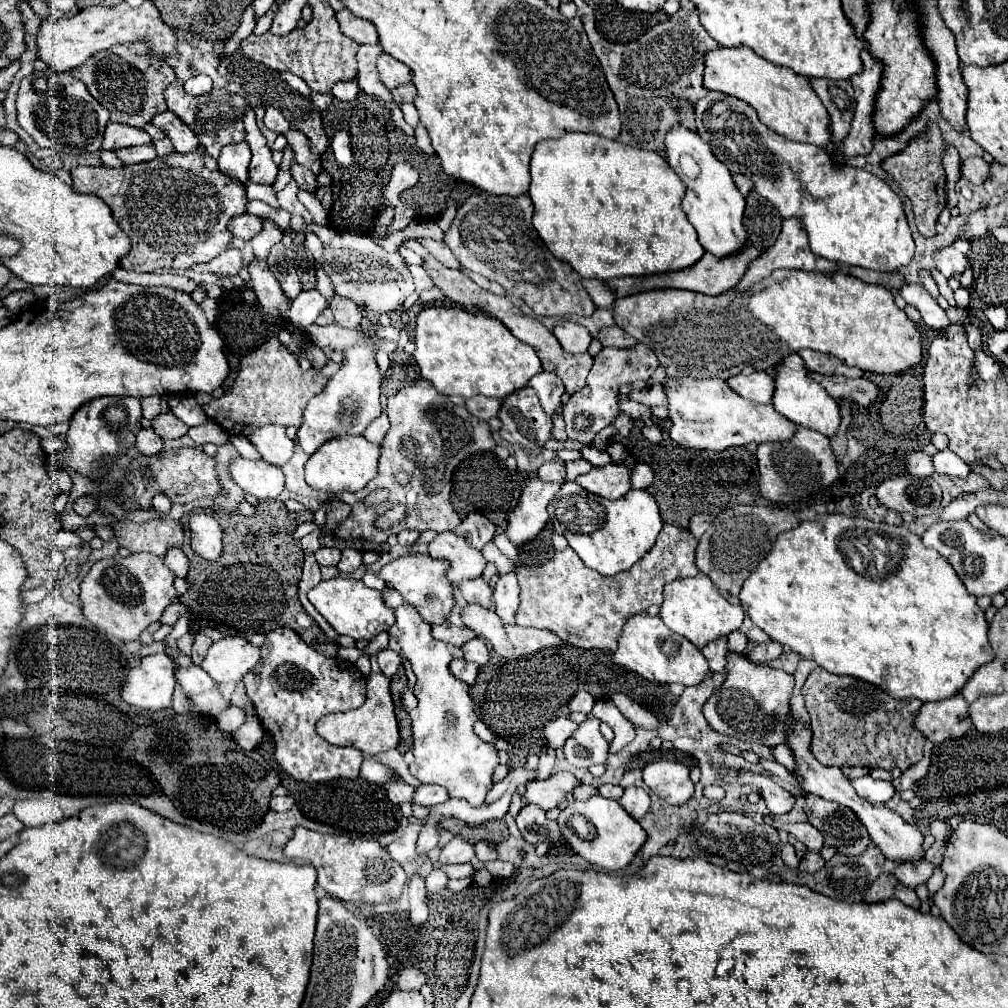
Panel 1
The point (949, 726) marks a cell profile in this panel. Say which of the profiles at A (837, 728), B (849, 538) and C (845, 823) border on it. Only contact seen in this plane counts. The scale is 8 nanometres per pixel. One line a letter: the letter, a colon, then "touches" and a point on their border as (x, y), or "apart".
A: touches (912, 723)
B: touches (941, 699)
C: apart

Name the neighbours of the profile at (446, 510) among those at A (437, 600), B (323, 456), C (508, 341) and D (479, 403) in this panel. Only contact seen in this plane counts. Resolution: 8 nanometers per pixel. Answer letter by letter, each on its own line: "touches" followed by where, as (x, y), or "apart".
A: apart
B: touches (369, 482)
C: touches (434, 387)
D: touches (474, 415)

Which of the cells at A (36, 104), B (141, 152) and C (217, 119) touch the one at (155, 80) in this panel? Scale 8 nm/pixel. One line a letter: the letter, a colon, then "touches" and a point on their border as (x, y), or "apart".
A: touches (90, 94)
B: apart
C: touches (163, 94)

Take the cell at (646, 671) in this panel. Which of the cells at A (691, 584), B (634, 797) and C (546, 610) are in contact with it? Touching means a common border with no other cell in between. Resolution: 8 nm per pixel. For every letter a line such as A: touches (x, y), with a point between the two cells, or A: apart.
A: touches (678, 633)
B: apart
C: touches (621, 628)

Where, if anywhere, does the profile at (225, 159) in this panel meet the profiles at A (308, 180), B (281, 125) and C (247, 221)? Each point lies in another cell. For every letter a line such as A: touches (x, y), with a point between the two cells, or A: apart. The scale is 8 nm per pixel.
A: apart
B: apart
C: apart

